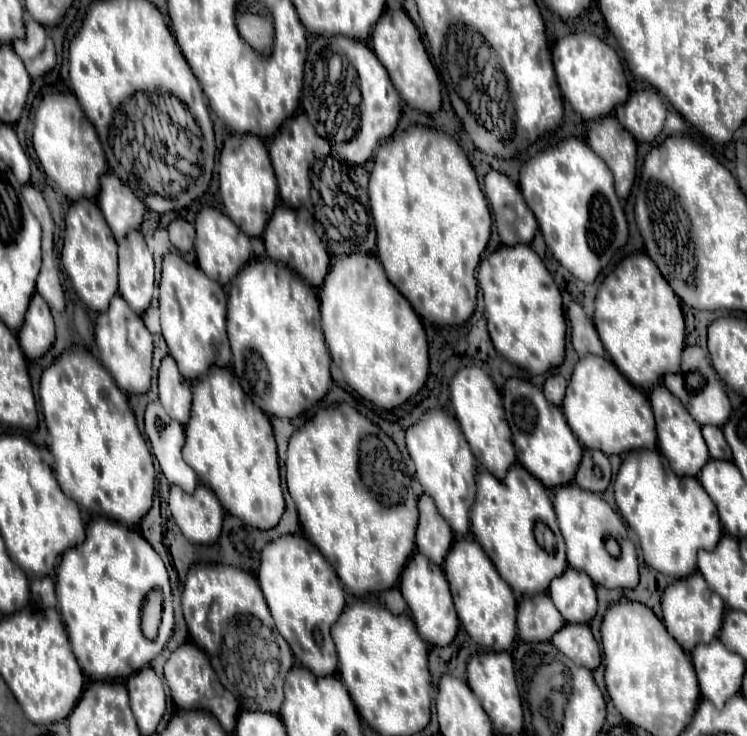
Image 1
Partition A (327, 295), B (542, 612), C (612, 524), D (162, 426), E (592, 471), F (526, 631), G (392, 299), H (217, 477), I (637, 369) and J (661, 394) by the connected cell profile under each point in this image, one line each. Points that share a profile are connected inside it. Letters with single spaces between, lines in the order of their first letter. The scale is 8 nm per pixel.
A G
B F
C
D
E
H
I
J

